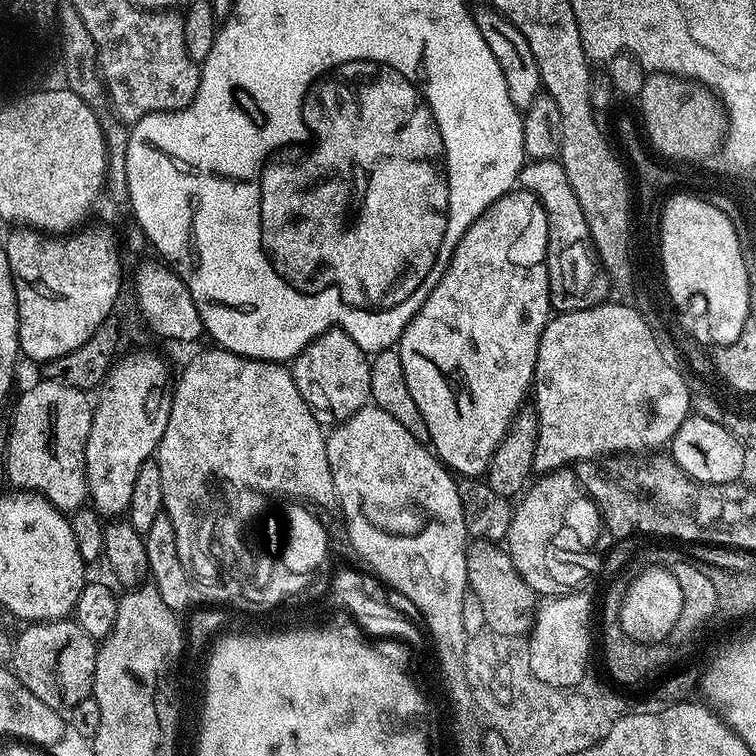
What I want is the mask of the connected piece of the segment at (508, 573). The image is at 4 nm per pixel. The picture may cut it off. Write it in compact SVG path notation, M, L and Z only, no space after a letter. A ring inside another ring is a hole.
M478 540L469 545L472 550L469 567L471 568L472 587L471 595L476 596L480 603L480 616L489 623L494 630L498 630L505 638L524 638L529 629L529 621L532 619L532 593L527 582L514 574L515 566L510 566L510 557L507 551L499 543L491 540ZM496 556L502 560L496 564Z

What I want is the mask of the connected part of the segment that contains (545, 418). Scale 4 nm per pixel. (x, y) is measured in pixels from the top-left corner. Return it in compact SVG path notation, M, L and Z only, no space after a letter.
M622 302L610 303L614 304L596 304L593 308L585 306L573 312L553 315L544 328L534 377L534 411L540 425L533 469L537 473L547 474L581 460L604 458L609 454L636 454L639 448L656 448L672 440L670 455L687 476L705 486L735 485L742 463L741 440L718 422L699 414L688 415L677 431L660 428L660 422L656 422L654 402L656 384L650 382L650 372L646 368L646 352L654 350L652 338L648 335L648 329L641 324L640 313L633 305L631 308L628 304L618 304Z

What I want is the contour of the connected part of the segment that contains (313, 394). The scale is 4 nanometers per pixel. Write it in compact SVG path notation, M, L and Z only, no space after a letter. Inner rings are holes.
M339 326L330 328L316 339L311 340L297 354L295 360L291 361L290 371L298 386L298 394L302 394L304 401L311 406L312 413L316 415L316 421L322 426L342 424L356 411L369 407L372 399L369 353L363 352L358 342L354 342L354 338L350 338L350 334L346 334Z

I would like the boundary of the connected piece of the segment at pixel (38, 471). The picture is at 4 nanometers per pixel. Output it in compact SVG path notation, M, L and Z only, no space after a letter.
M46 379L39 383L17 398L12 412L12 429L8 432L8 480L17 489L39 493L61 512L71 514L85 507L89 499L84 459L94 404L87 392Z

